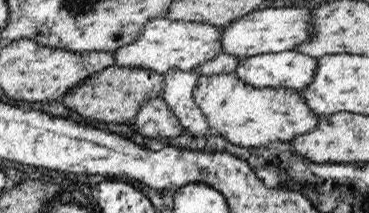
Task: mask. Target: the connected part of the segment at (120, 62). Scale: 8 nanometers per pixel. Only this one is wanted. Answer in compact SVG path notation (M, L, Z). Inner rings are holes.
M163 17L146 21L141 34L133 42L113 50L113 66L119 68L149 69L161 74L171 69L191 71L205 60L215 58L221 50L221 33L216 26L199 22L183 22Z

